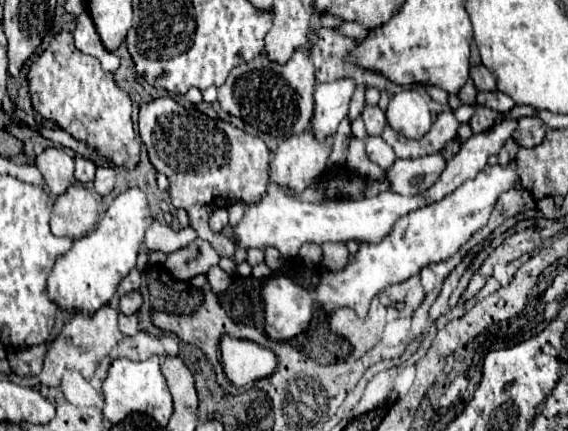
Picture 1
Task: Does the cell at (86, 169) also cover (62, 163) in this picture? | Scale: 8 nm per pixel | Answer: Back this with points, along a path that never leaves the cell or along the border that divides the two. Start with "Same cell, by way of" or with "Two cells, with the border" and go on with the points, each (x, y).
Two cells, with the border (74, 158), (75, 177), (77, 178), (77, 181), (80, 181), (80, 185)

